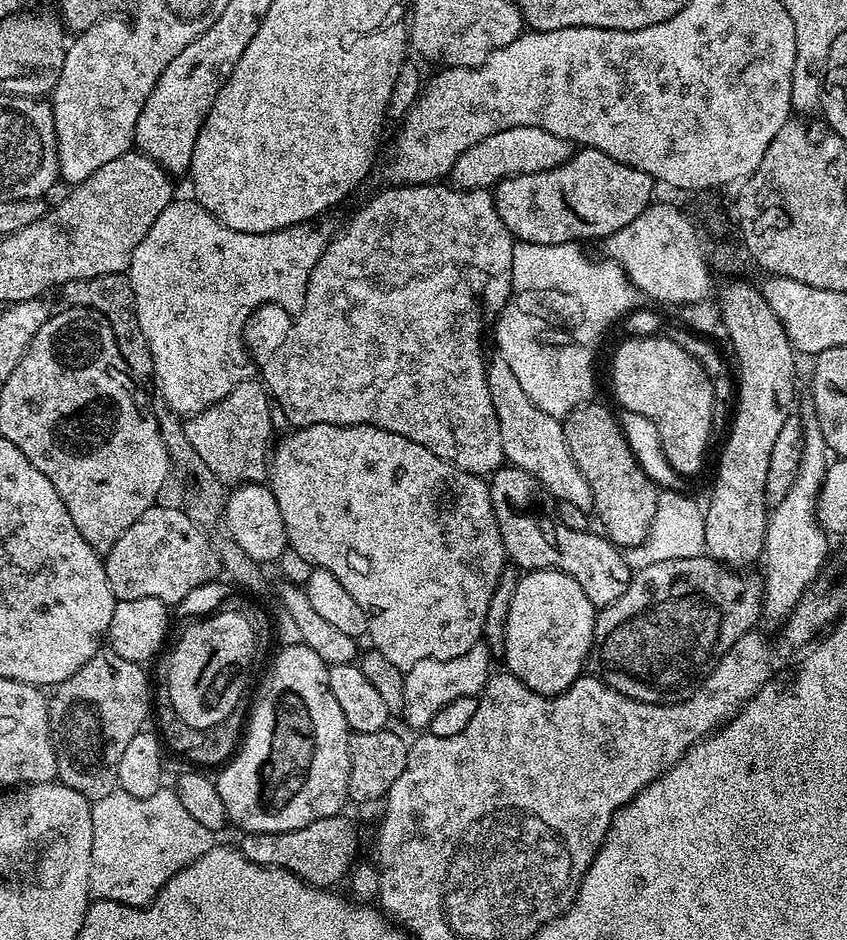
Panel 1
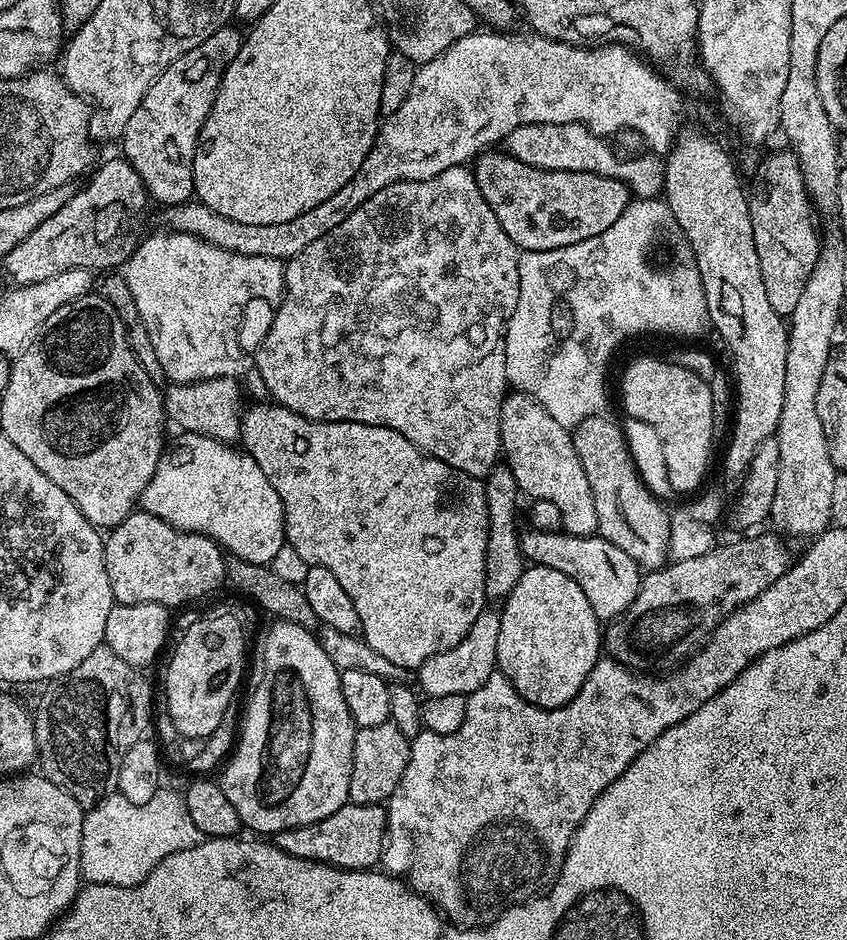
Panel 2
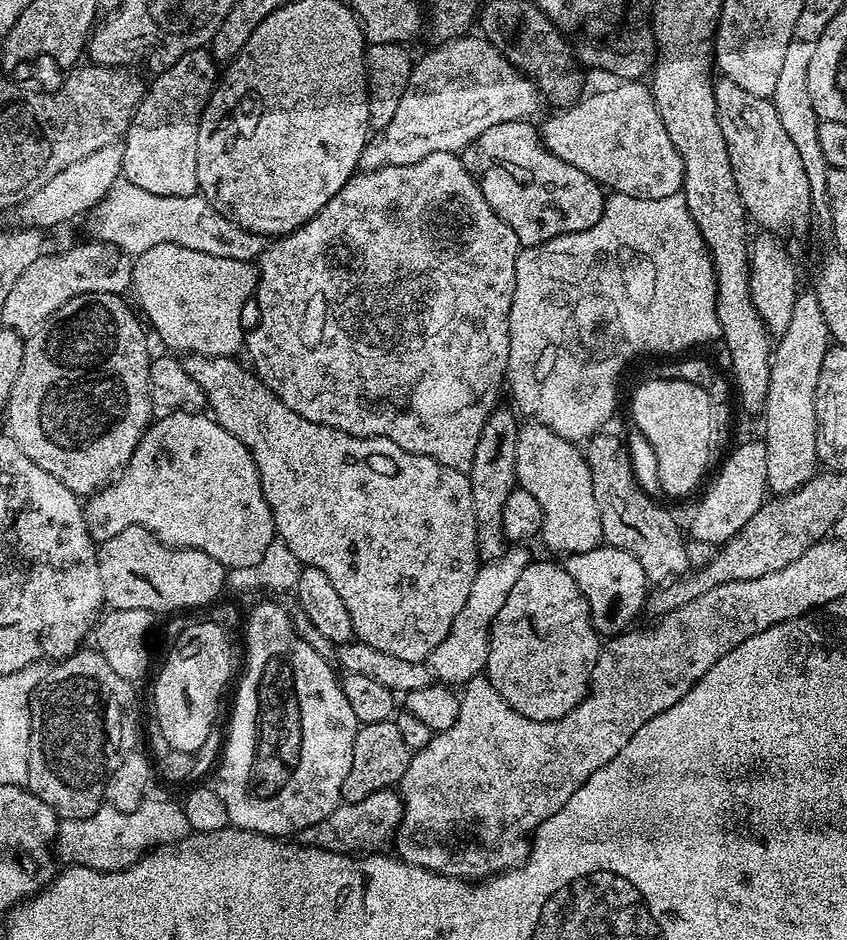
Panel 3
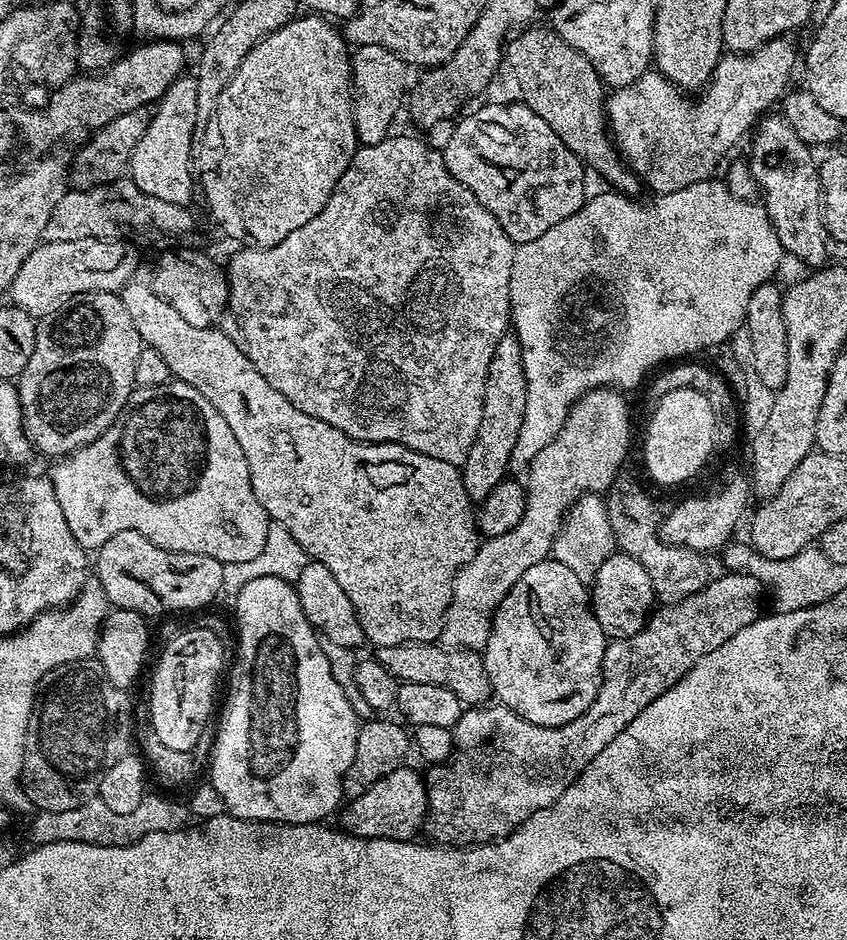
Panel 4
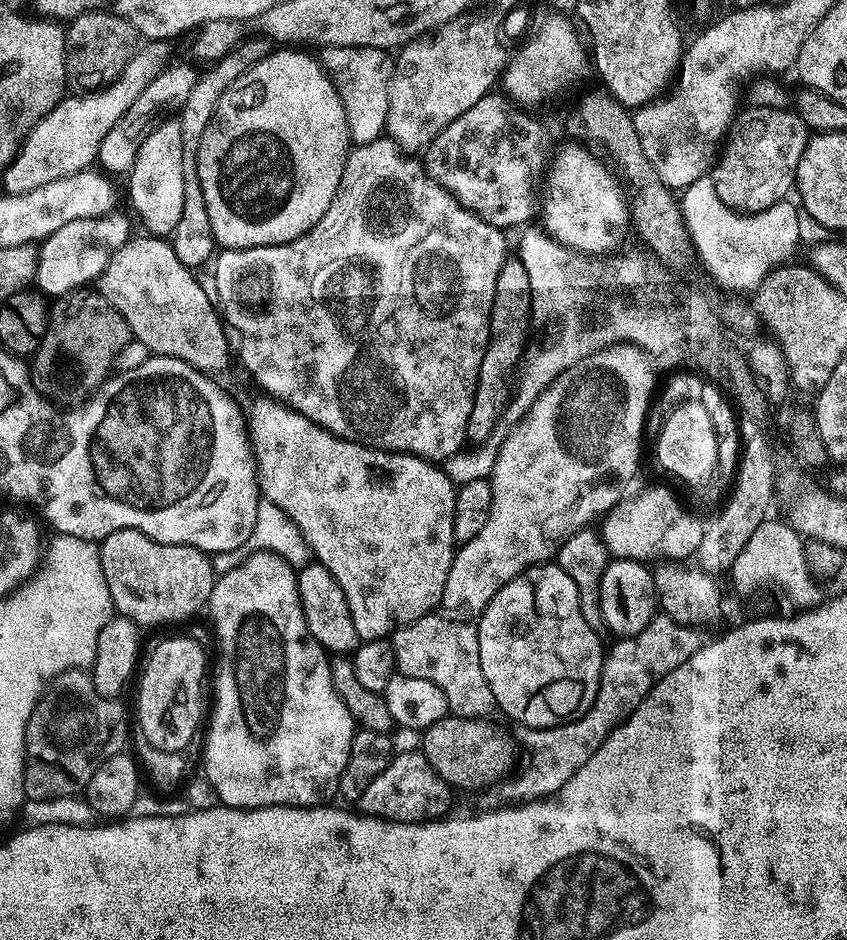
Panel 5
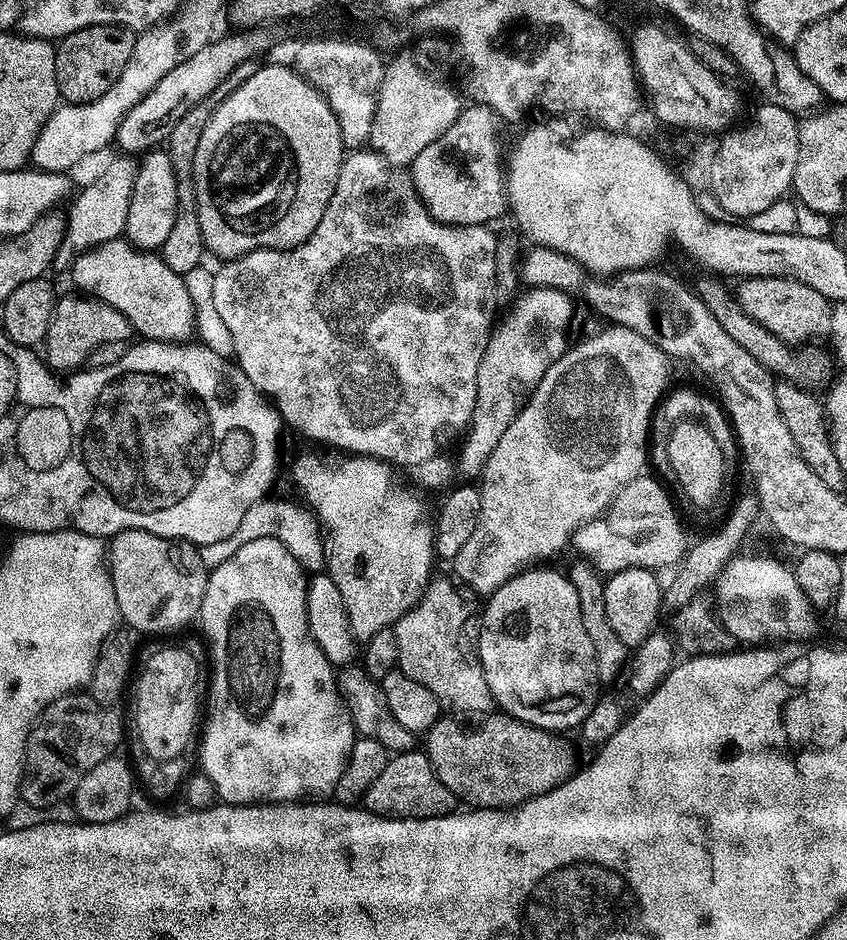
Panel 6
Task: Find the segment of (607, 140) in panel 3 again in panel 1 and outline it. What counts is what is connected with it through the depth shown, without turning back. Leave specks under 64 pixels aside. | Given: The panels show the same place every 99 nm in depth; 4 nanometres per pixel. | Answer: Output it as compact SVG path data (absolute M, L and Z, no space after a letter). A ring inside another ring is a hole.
M510 126L510 130L498 130L498 134L490 134L482 138L482 142L470 146L470 150L454 162L450 176L457 188L488 190L507 176L538 174L560 168L572 157L573 151L572 141L558 138L558 134L550 134L550 130L542 130L538 126Z

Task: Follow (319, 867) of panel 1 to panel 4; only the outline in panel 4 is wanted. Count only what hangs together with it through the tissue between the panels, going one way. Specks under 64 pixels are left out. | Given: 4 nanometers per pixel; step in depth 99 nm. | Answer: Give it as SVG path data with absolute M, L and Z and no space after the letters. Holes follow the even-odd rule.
M408 767L395 768L386 778L378 778L361 796L351 797L339 813L343 831L362 838L413 839L415 832L425 827L428 818L428 785L421 773L419 776Z

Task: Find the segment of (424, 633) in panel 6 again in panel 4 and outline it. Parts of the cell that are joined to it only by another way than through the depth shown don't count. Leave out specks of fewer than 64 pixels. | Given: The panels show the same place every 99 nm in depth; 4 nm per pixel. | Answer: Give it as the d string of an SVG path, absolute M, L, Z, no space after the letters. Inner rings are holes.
M413 642L376 648L374 656L382 666L386 666L386 670L390 670L390 674L394 674L398 682L430 682L430 686L446 686L446 690L454 690L454 694L458 694L460 703L465 706L483 705L493 695L483 655L476 650L449 648L436 642Z

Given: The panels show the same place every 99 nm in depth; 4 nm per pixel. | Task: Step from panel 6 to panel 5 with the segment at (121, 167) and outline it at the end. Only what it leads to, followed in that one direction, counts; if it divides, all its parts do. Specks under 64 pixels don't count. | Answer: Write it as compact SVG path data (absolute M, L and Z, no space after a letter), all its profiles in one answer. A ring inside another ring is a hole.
M95 221L68 222L39 245L34 284L45 297L59 298L91 285L91 280L99 281L112 255L130 238L131 230L124 222L119 226L98 225Z

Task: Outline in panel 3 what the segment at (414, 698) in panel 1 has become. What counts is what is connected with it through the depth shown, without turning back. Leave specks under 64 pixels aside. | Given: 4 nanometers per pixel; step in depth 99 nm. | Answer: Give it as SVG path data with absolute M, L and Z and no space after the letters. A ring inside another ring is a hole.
M509 547L497 560L481 563L476 569L474 586L470 586L466 606L462 606L458 618L454 618L450 634L446 634L443 642L427 658L426 663L437 681L449 686L463 686L487 669L488 635L492 632L492 624L498 618L498 610L502 610L506 603L510 590L514 590L514 582L518 582L522 570L526 570L530 562L530 556L524 548L526 547Z

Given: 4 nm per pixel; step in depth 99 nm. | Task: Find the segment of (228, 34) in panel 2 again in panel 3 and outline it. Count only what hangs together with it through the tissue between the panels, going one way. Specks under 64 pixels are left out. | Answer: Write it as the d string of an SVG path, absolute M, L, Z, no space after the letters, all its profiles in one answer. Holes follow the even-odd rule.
M207 47L195 48L182 54L182 58L178 58L157 76L160 77L153 84L151 81L147 85L142 102L136 107L134 118L122 137L124 149L122 176L123 179L134 182L134 186L139 186L141 190L146 190L149 194L195 196L200 186L198 182L198 126L208 105L208 99L212 97L212 92L218 83L218 65L212 59L211 51Z

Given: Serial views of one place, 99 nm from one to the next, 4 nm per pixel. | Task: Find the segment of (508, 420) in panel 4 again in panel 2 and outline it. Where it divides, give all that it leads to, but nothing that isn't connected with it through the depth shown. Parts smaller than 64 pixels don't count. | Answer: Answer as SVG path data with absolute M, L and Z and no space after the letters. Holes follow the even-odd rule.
M497 463L495 468L483 477L484 497L488 511L488 538L486 540L486 590L485 597L489 601L507 600L509 594L518 586L518 578L522 578L526 561L520 545L521 529L516 528L516 503L522 499L522 493L514 474L507 463Z

